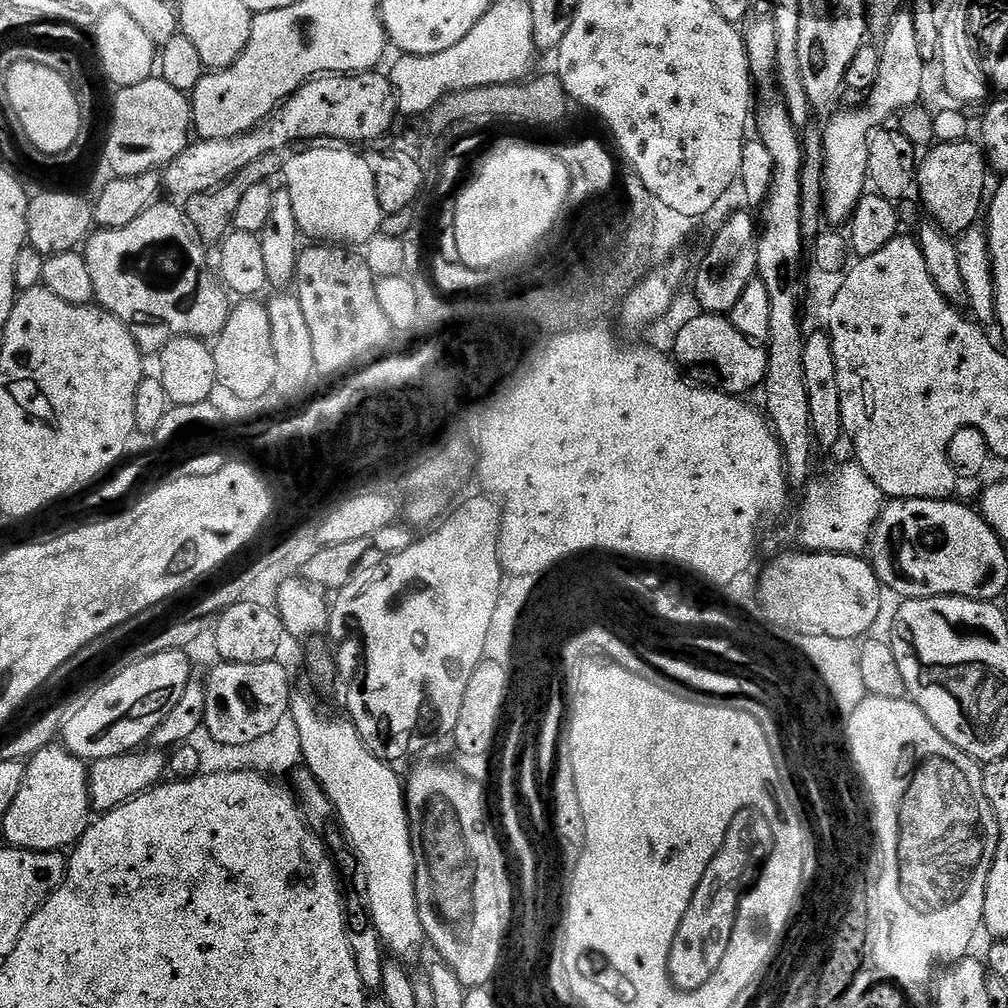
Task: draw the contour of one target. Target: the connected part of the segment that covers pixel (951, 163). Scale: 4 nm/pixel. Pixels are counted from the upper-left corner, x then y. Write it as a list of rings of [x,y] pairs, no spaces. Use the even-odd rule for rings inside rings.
[[[967,139],[949,144],[937,143],[928,148],[914,176],[918,188],[920,184],[920,200],[932,215],[929,217],[937,227],[949,234],[963,234],[982,216],[982,205],[986,200],[984,172],[987,173],[989,167],[983,147],[979,143],[972,143],[971,139]]]

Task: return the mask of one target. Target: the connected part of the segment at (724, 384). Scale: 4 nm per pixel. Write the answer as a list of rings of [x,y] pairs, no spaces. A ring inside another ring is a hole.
[[[703,314],[687,323],[679,331],[671,355],[689,381],[737,398],[743,397],[743,392],[752,392],[755,388],[757,391],[763,385],[768,369],[767,351],[743,336],[724,314]]]

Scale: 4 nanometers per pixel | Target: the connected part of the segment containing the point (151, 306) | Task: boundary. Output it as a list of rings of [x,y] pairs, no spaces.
[[[157,202],[126,226],[93,231],[82,255],[90,266],[95,303],[127,326],[141,352],[156,354],[175,336],[215,338],[226,326],[230,296],[204,272],[203,250],[183,211]]]

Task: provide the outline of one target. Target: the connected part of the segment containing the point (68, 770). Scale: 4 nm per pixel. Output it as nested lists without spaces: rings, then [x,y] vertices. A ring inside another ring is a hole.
[[[62,746],[38,750],[27,761],[22,790],[2,818],[4,836],[13,848],[35,852],[60,852],[79,844],[90,823],[88,768]]]

